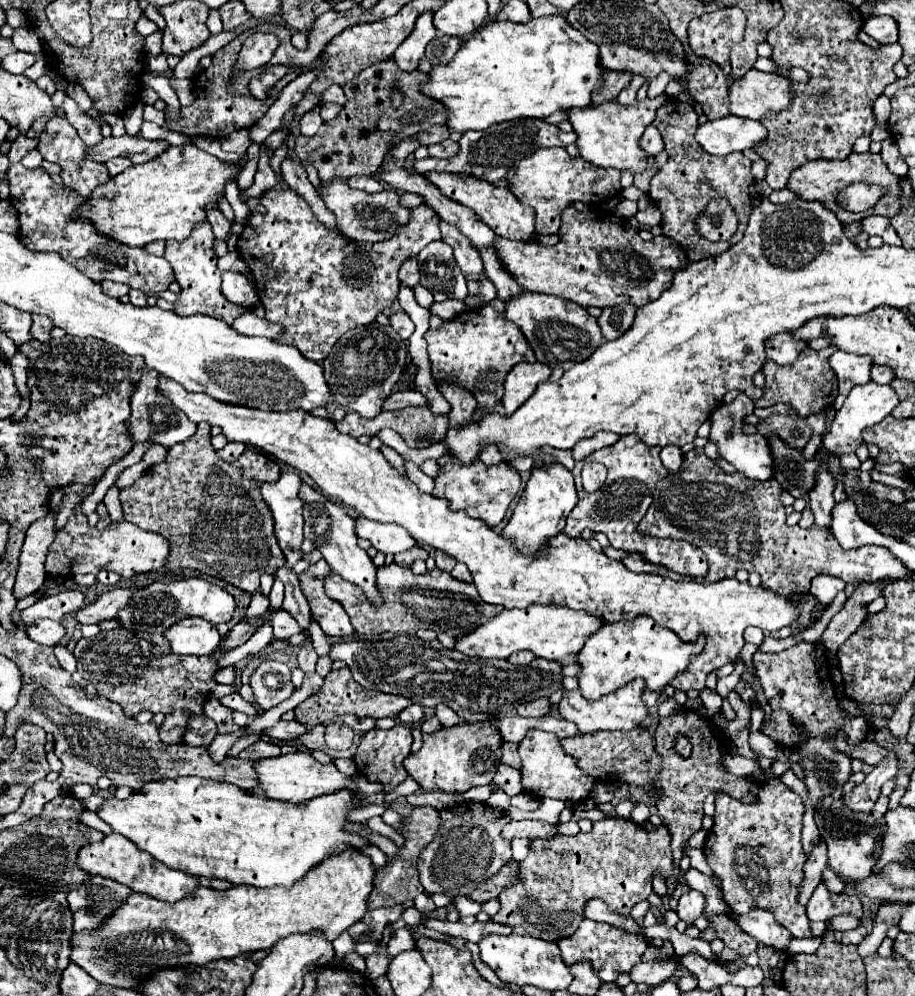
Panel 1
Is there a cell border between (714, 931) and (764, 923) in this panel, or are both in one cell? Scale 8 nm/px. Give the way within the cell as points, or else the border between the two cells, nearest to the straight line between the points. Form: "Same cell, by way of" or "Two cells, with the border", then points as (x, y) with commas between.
Two cells, with the border (729, 914), (745, 933), (748, 933), (753, 939), (758, 941), (758, 944)

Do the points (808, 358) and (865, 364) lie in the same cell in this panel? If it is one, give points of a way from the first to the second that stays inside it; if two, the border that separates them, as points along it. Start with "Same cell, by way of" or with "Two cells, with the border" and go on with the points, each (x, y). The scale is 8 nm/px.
Two cells, with the border (828, 410), (838, 395), (837, 376), (829, 363), (831, 355), (838, 350)

